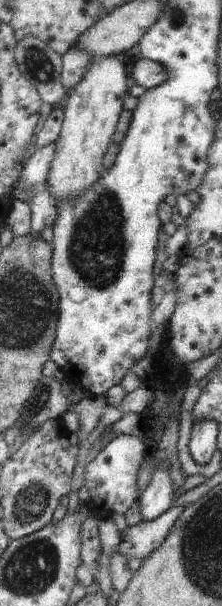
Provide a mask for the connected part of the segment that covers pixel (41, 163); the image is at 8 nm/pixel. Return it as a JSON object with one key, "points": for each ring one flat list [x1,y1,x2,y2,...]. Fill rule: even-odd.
{"points":[[49,144,34,151,21,170,16,187,24,187,36,192,47,182,48,171,55,157,55,145]]}

